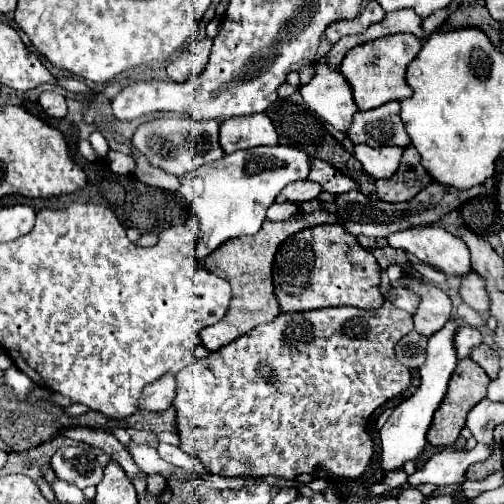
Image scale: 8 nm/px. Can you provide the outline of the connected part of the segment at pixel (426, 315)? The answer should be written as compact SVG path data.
M406 274L402 276L402 282L420 296L420 306L418 306L416 314L412 316L414 318L414 330L426 338L432 336L450 318L450 310L452 310L450 298L446 296L446 292L442 292L434 284L428 284L428 282L422 284L422 282L406 276Z

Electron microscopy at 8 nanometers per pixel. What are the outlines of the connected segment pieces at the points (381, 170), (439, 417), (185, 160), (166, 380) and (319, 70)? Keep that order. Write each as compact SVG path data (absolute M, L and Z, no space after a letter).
M356 144L356 158L362 162L364 170L374 178L390 178L398 170L404 148L398 146L380 146L372 148L366 144Z
M470 358L466 360L458 360L457 366L450 378L450 384L448 384L448 392L442 400L442 404L438 406L438 412L434 414L434 420L432 420L432 426L428 430L428 442L434 444L434 446L452 446L458 436L460 436L460 430L464 428L466 424L466 416L468 412L482 400L486 398L486 388L490 384L490 378L488 374L484 372L484 368L481 368Z
M176 116L156 118L140 124L132 136L132 142L154 166L182 178L200 168L202 164L210 164L224 154L218 144L218 126L220 126L218 120L198 122L192 118L176 118Z
M164 374L162 378L158 378L156 382L152 382L144 388L138 406L140 406L140 410L162 412L162 410L170 408L174 396L176 396L174 374Z
M324 56L316 60L316 74L300 88L300 94L314 112L340 132L348 130L352 116L358 110L348 80L342 76L340 68L330 68Z

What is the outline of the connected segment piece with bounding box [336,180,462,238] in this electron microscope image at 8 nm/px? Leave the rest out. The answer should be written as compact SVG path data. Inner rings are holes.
M432 180L422 192L418 192L418 196L414 196L408 202L398 202L398 204L388 204L382 200L372 200L370 196L352 190L346 194L340 194L336 198L336 206L338 206L338 220L342 222L342 226L346 228L346 232L358 236L370 236L370 238L386 238L398 230L406 230L406 228L414 228L414 226L430 226L434 222L438 222L444 214L448 214L450 210L458 208L462 204L460 198L462 192L458 192L456 188L442 188L442 184L438 184L436 180Z

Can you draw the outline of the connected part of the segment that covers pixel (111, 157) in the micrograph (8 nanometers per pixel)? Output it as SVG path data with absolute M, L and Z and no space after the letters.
M108 152L108 162L110 162L110 168L112 172L116 174L128 174L134 170L134 158L130 158L128 154L122 154L122 152Z

